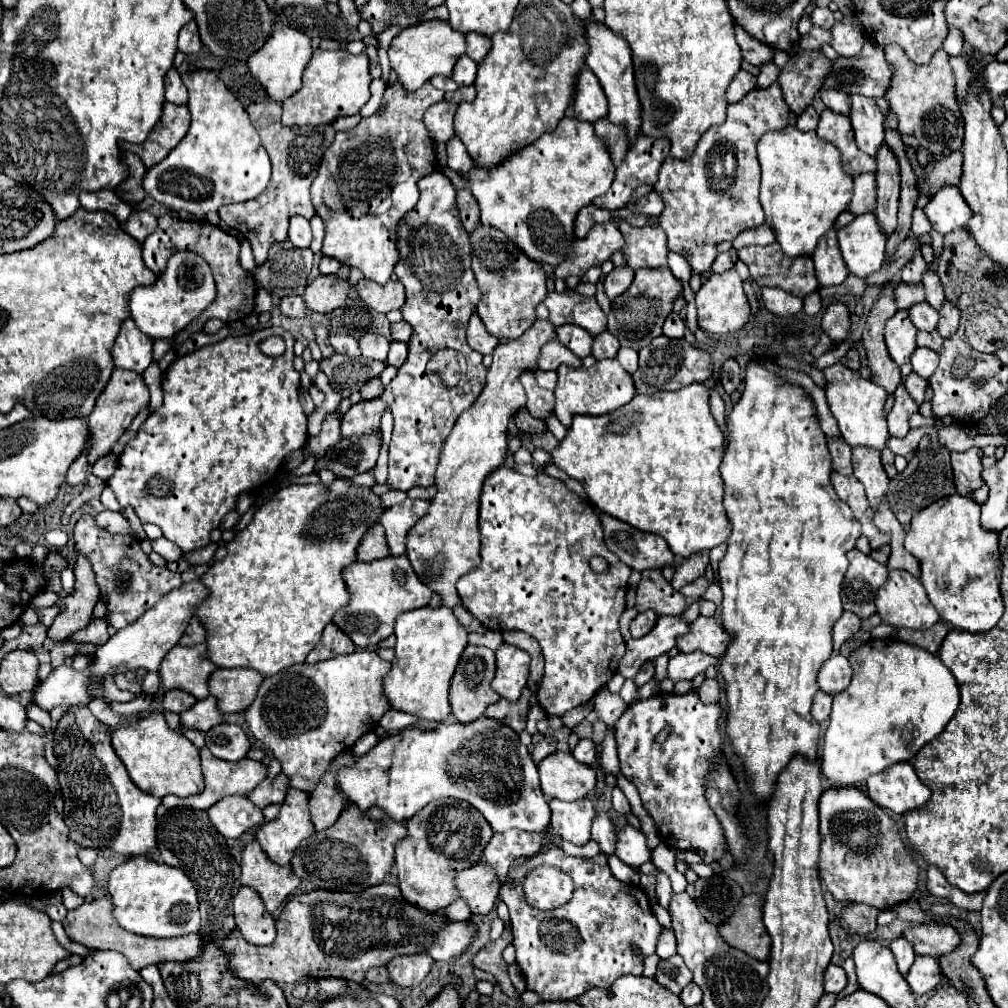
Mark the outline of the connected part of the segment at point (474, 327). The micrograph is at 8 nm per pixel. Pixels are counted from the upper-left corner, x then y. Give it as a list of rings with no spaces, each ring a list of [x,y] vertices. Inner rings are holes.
[[[477,312],[471,314],[471,320],[467,324],[467,342],[473,350],[477,350],[483,356],[491,354],[499,344],[495,336],[489,336],[489,332],[485,332],[485,326],[481,324],[481,318],[477,316]]]

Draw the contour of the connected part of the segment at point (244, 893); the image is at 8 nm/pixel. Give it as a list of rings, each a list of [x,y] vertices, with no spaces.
[[[243,886],[239,890],[239,894],[233,898],[233,912],[237,930],[249,944],[265,946],[271,944],[277,936],[273,916],[261,908],[261,900],[257,900],[257,892],[251,888]]]

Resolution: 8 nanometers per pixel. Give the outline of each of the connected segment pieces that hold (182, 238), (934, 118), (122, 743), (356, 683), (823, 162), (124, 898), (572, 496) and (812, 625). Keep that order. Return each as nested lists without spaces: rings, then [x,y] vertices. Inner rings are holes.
[[[165,212],[159,216],[155,232],[143,242],[143,262],[147,268],[151,268],[155,274],[159,274],[161,266],[173,254],[173,250],[189,250],[189,252],[199,254],[211,266],[215,282],[217,282],[217,298],[213,300],[213,304],[209,308],[205,308],[205,312],[197,320],[193,320],[185,328],[185,334],[203,330],[205,322],[211,318],[219,318],[223,322],[233,322],[233,320],[243,320],[245,316],[249,316],[253,312],[257,284],[255,284],[253,276],[239,266],[239,240],[235,236],[223,232],[221,228],[209,224],[207,220],[187,222],[187,220],[179,220],[171,212]]]
[[[885,46],[885,60],[891,66],[891,82],[885,92],[891,112],[897,116],[901,136],[913,136],[923,144],[927,152],[941,154],[945,148],[957,150],[963,142],[963,116],[959,102],[955,98],[955,76],[949,66],[949,56],[943,50],[937,50],[929,64],[913,64],[901,46]]]
[[[161,712],[141,716],[133,724],[119,724],[111,730],[111,746],[125,764],[131,780],[147,794],[163,798],[167,794],[191,796],[201,792],[203,772],[199,764],[199,750],[181,734],[167,726]]]
[[[355,650],[353,654],[341,654],[317,664],[297,664],[293,668],[281,670],[273,678],[265,678],[257,690],[257,698],[245,710],[245,720],[249,724],[255,740],[269,750],[275,760],[281,764],[281,774],[289,778],[289,788],[297,788],[309,792],[313,784],[317,784],[317,776],[329,768],[329,760],[337,752],[349,750],[355,740],[377,728],[381,716],[389,710],[389,704],[383,696],[383,676],[389,672],[391,662],[385,662],[371,650]]]
[[[791,124],[779,132],[761,136],[757,154],[761,164],[761,206],[767,226],[775,232],[785,256],[811,256],[817,240],[847,210],[853,194],[853,178],[843,172],[837,148],[819,140],[815,132],[801,132]]]
[[[129,858],[109,874],[113,918],[127,932],[151,938],[177,938],[199,930],[197,892],[183,870],[157,864],[151,858]]]
[[[501,466],[501,468],[493,470],[483,482],[481,504],[479,504],[479,530],[481,530],[481,562],[483,564],[457,582],[457,592],[459,592],[459,598],[461,598],[463,606],[473,614],[473,618],[477,618],[489,630],[497,630],[497,626],[499,626],[499,630],[521,630],[521,632],[531,634],[539,642],[543,658],[545,658],[545,672],[543,672],[543,678],[541,678],[539,688],[537,688],[537,700],[547,714],[561,716],[575,706],[587,704],[597,694],[597,690],[603,688],[611,680],[611,676],[617,672],[619,660],[625,654],[625,642],[623,642],[623,636],[619,634],[619,616],[625,610],[627,578],[631,574],[631,568],[625,566],[621,560],[617,560],[617,556],[605,546],[603,526],[601,526],[597,510],[593,508],[591,502],[581,498],[577,492],[569,490],[565,482],[561,482],[557,478],[551,478],[545,472],[539,472],[537,476],[523,476],[523,474],[519,474],[519,472],[515,472],[507,466]],[[591,556],[603,556],[609,562],[609,572],[607,574],[591,572],[591,568],[589,568],[589,558]]]
[[[759,362],[749,364],[743,394],[729,414],[727,430],[731,442],[721,464],[721,476],[725,482],[723,506],[733,532],[717,570],[723,590],[719,616],[733,638],[719,664],[729,708],[725,730],[733,752],[741,758],[753,794],[767,804],[779,772],[795,756],[817,760],[821,730],[811,716],[811,700],[819,690],[817,672],[833,652],[831,630],[843,612],[841,582],[849,564],[845,552],[855,548],[861,524],[829,482],[831,454],[817,422],[815,404],[805,398],[803,388],[771,374]]]

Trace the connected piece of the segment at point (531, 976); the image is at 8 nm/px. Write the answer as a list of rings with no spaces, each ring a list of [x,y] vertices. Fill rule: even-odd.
[[[551,846],[547,852],[533,856],[531,860],[509,870],[509,876],[515,880],[515,890],[507,886],[499,892],[499,898],[509,906],[511,914],[511,930],[513,930],[513,946],[517,950],[517,964],[525,976],[527,990],[533,990],[541,996],[541,1000],[575,1000],[591,988],[609,988],[617,978],[633,974],[643,974],[643,960],[631,952],[631,946],[639,946],[645,956],[655,952],[655,940],[659,936],[661,924],[655,920],[651,912],[651,904],[647,894],[639,886],[629,886],[619,882],[607,864],[607,856],[599,854],[595,858],[571,858],[559,846]],[[537,866],[553,866],[567,872],[575,884],[573,898],[553,910],[539,910],[527,904],[523,894],[523,882],[529,870]]]

